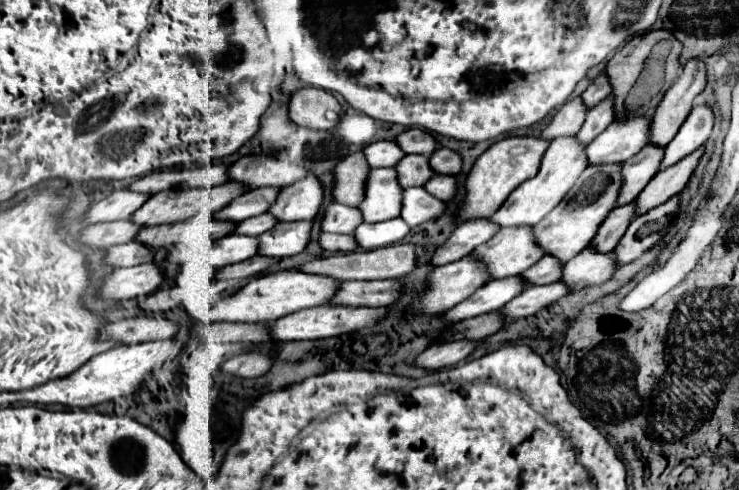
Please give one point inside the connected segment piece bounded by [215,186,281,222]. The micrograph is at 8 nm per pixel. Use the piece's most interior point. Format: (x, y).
(257, 201)

